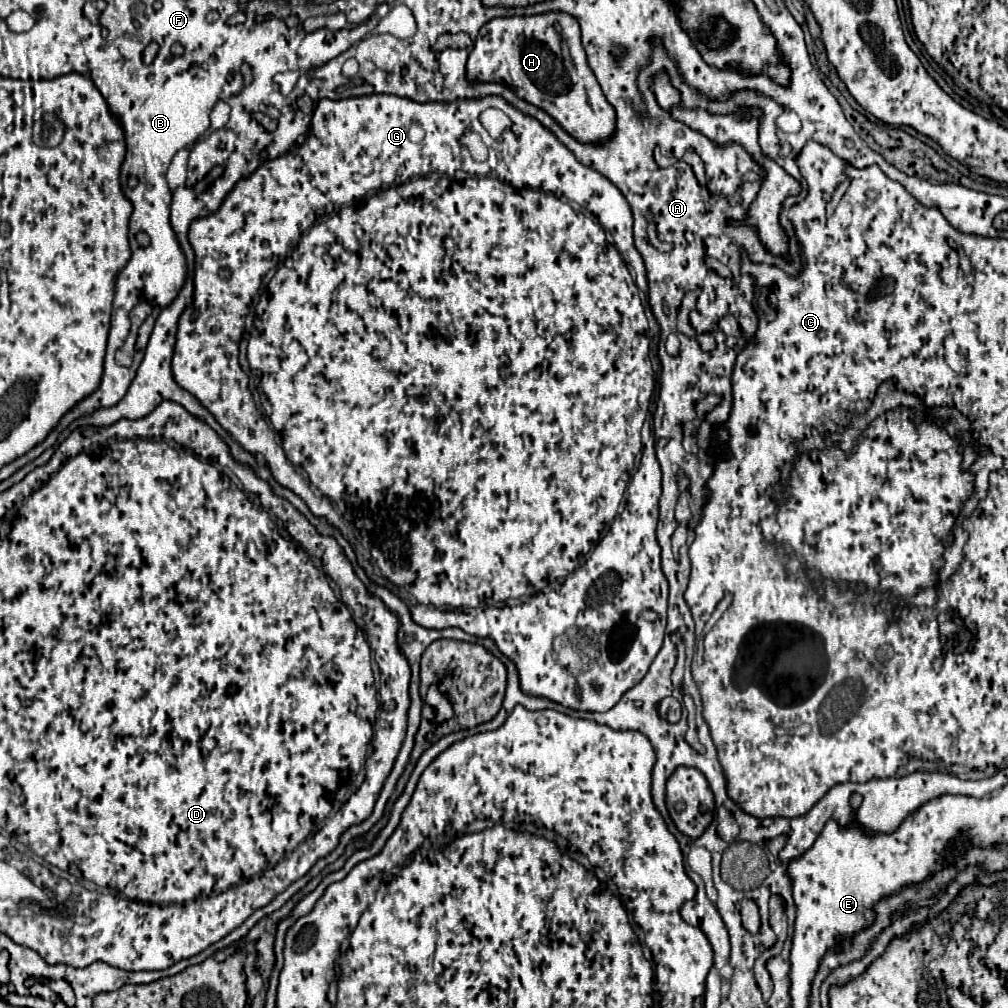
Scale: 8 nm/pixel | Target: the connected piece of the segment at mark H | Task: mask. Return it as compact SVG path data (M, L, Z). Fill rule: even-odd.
M547 12L539 16L511 16L487 22L479 30L469 54L467 78L471 82L511 84L511 90L519 98L545 110L577 142L607 142L615 132L615 108L607 102L595 74L587 66L579 24L569 14ZM563 40L567 44L567 58L561 50Z

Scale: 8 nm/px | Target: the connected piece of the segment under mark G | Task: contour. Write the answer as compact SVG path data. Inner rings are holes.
M371 94L371 96L361 96L361 98L345 98L345 100L327 100L327 98L325 98L325 100L321 100L321 102L319 102L319 104L317 104L317 108L315 108L315 112L313 112L313 120L311 120L311 132L309 132L309 136L307 136L307 140L305 140L305 142L303 142L303 144L301 144L301 146L299 146L299 150L295 150L295 152L287 152L287 154L283 154L283 156L279 156L279 158L275 158L275 160L267 160L267 162L263 162L263 164L261 164L261 166L259 166L259 168L257 168L257 170L255 170L255 172L253 172L253 174L251 174L251 176L249 176L249 178L243 178L243 180L241 180L241 182L239 182L239 184L237 184L237 186L235 186L235 188L233 188L233 190L231 190L231 194L229 194L229 196L227 196L227 198L225 198L225 202L223 202L223 204L221 204L221 208L219 208L219 210L217 210L217 212L215 212L215 214L211 214L211 216L207 216L207 218L201 218L201 220L195 220L195 222L193 222L193 224L191 224L191 230L189 230L189 242L191 242L191 246L193 246L193 250L195 250L195 294L193 294L193 306L191 306L191 308L189 308L189 310L185 310L185 312L183 312L183 316L181 316L181 320L179 320L179 332L177 332L177 344L175 344L175 354L173 354L173 374L175 374L175 380L177 380L177 384L179 384L179 386L181 386L181 388L185 388L185 390L189 390L189 392L191 392L191 394L193 394L193 396L195 396L195 398L197 398L197 400L199 400L199 402L201 402L201 404L203 404L203 406L205 406L205 408L207 408L207 410L209 410L209 412L211 412L211 414L213 414L213 416L215 416L215 418L217 418L217 422L219 422L219 424L221 424L221 426L223 426L223 428L225 428L225 430L227 430L227 432L229 432L229 434L231 434L231 436L233 436L233 438L235 438L235 440L237 440L237 442L239 442L239 444L241 444L241 446L243 446L243 448L245 448L245 450L249 450L249 452L251 452L251 454L263 454L263 456L265 456L265 460L267 460L267 464L269 464L269 468L271 468L271 472L273 472L273 476L275 476L275 480L277 480L277 482L279 482L279 484L281 484L281 486L285 486L285 488L289 488L289 490L293 490L293 492L295 492L295 494L297 494L297 496L301 496L301 498L303 498L303 500L305 500L305 504L307 504L307 506L309 506L309 510L311 510L311 512L313 512L313 514L315 514L315 516L325 516L325 518L327 518L327 520L329 520L329 522L331 522L331 524L333 524L333 526L337 526L337 528L341 528L341 526L343 526L343 536L345 536L345 538L347 538L347 534L349 534L349 542L351 542L351 544L353 544L353 546L369 546L369 550L365 550L365 552L371 552L371 558L373 558L373 560L375 560L375 564L377 564L377 566L379 566L379 568L381 568L381 572L383 572L383 576L385 576L385 578L389 578L389 580L391 580L391 582L393 582L393 584L395 584L395 586L397 586L397 590L399 590L399 592L403 592L403 594L405 594L405 596L403 596L403 598L407 598L407 602L409 602L409 596L415 596L415 600L417 600L417 602L419 602L419 604L425 604L425 606L427 606L427 604L433 604L433 606L435 606L435 608L441 608L441 606L453 606L453 608L441 608L441 610L451 610L451 612L453 612L453 614L451 614L451 612L445 612L445 614L435 614L435 616L417 616L417 620L415 620L415 622L417 622L417 624L421 624L421 626L423 626L423 628L437 628L437 630L439 630L439 628L449 628L449 626L457 626L457 628L461 628L461 630L463 630L463 632L467 632L467 634L475 634L475 636L481 636L481 638L483 638L483 636L489 636L489 638L495 638L495 644L497 644L497 648L499 648L499 650L501 650L501 652L503 652L503 654L505 654L505 656L509 656L509 658L511 658L511 660L513 660L513 662L515 662L515 664L517 664L517 670L519 670L519 678L521 678L521 690L523 690L523 692L527 692L527 694L533 694L533 696L543 696L543 698L549 698L549 700L553 700L553 702L559 702L559 704L563 704L563 706L567 706L567 708L573 708L573 710L581 710L581 712L605 712L605 710L609 710L609 708L613 708L613 706L615 706L615 704L617 704L617 702L619 702L619 700L621 700L621 696L623 696L623 694L625 694L625 692L627 692L627 690L629 690L629 688L633 688L633 686L635 686L635 684L637 684L637 682L641 682L641 680L643 680L643 676L645 676L645 674L647 674L647 670L649 670L649 666L651 666L651 662L653 662L653 658L655 658L655 656L657 656L657 652L659 652L659 648L661 648L661 644L663 644L663 634L665 634L665 618L667 618L667 594L669 594L669 586L667 586L667 578L665 578L665 574L663 574L663 570L661 570L661 546L659 546L659 542L657 542L657 536L655 536L655 528L657 528L657 520L659 520L659 496L661 496L661 468L659 468L659 462L657 462L657 458L655 458L655 450L653 450L653 446L647 446L647 444L645 444L645 448L643 448L643 444L641 444L641 426L643 426L643 422L645 422L645 416L647 416L647 410L649 410L649 400L651 400L651 394L653 394L653 388L655 388L655 378L653 378L653 368L651 368L651 362L649 362L649 327L650 327L650 331L651 331L651 332L652 332L652 333L654 333L654 336L653 336L653 338L652 338L652 340L651 340L651 344L652 344L652 345L657 345L657 344L658 344L658 343L659 343L659 340L660 340L660 339L659 339L659 335L658 335L658 333L657 333L657 330L656 330L656 329L657 329L657 321L656 321L656 319L655 319L655 317L654 317L654 315L653 315L653 313L652 313L652 311L651 311L651 309L650 309L650 308L649 308L649 307L647 307L647 308L646 308L646 309L645 309L645 312L643 312L643 306L641 306L641 298L639 298L639 294L637 294L637 290L635 290L635 284L636 284L636 285L637 285L637 287L638 287L638 288L639 288L639 290L641 290L641 291L642 291L642 292L644 292L644 293L645 293L645 295L647 295L647 292L648 292L648 280L647 280L647 274L645 274L645 266L643 266L643 260L641 260L641 254L639 254L639 252L637 252L637 250L635 250L635 246L633 246L633 216L631 216L631 208L629 208L629 206L627 206L627 200L625 200L625 198L623 198L623 194L621 194L621 192L619 192L619 190L617 190L617 186L615 186L615 184L611 184L611 180L607 180L607 178L603 178L603 174L599 174L599 172L597 172L597 170L591 170L591 168L589 168L589 166L583 166L583 164L581 164L581 162L579 162L579 160L577 160L577 158L575 158L575 156L573 156L573 154L571 154L571 150L567 150L567 148L565 148L565 146L563 146L563 144L561 144L561 142L559 142L559 140L557 140L557 138L555 138L555 136L553 136L553 134L551 134L551 130L547 130L547 128L545 128L545 126L541 126L541 124L539 124L539 122L535 122L535 118L531 118L531 116L525 116L525 114L523 114L523 112L519 112L519 110L515 110L515 108L513 108L513 106L511 106L511 104L509 104L509 102L505 102L505 100L503 100L503 98L499 98L499 96L487 96L487 98L479 98L479 100L455 100L455 102L447 102L447 104L441 104L441 102L427 102L427 104L419 104L419 102L411 102L411 100L409 100L409 98L399 98L399 96L391 96L391 94ZM487 108L499 108L499 110L503 110L503 112L505 112L505 114L507 114L507 116L509 116L509 120L511 120L511 128L507 128L507 130L503 130L503 134L501 134L501 140L499 140L499 142L485 142L485 144L487 144L487 148L489 148L489 158L487 158L487 160L485 160L485 162L475 162L475 160L473 160L473 158L471 158L471 154L469 154L469 150L467 150L467 148L465 148L465 146L463 146L463 144L461 144L461 142L459 142L459 138L461 138L461 136L463 136L463 134L469 134L469 132L477 132L477 130L479 130L479 126L471 126L471 122L473 122L473 120L477 120L477 118L479 118L479 114L481 114L481 112L483 112L483 110L487 110ZM551 190L553 190L553 192L555 192L555 190L557 190L557 192L563 192L563 198L555 198L555 194L551 194ZM607 234L611 234L611 242L613 242L613 248L615 248L615 246L617 246L617 248L615 248L615 250L609 250L609 246L611 246L611 244L609 244L609 242L607 242ZM283 258L287 258L287 260L285 260L285 264L283 264L283 266L281 266L281 268L279 268L279 270L277 270L277 272L275 272L275 276L273 276L273 280L271 280L271 282L269 282L269 290L267 290L267 300L265 300L265 304L263 304L263 306L259 306L259 310L257 310L257 318L255 318L255 330L253 330L253 332L251 332L251 336L249 336L249 366L250 366L250 372L251 372L251 374L252 374L252 375L253 375L253 376L251 376L251 377L252 377L252 378L253 378L253 379L254 379L254 382L255 382L255 383L256 383L256 385L258 385L258 384L259 384L259 392L261 392L261 410L263 410L263 412L265 412L265 414L267 414L267 418L269 418L269 420L271 420L271 424L273 424L273 426L271 426L271 424L269 424L269 422L267 422L267 418L265 418L265 414L263 414L263 412L261 412L261 410L259 410L259 408L257 408L257 404L255 404L255 400L253 400L253 396L251 396L251 390L249 390L249 376L247 376L247 374L245 374L245 372L243 372L243 368L241 368L241 364L239 364L239 342L241 342L241 336L243 336L243 328L245 328L245 316L247 316L247 314L249 314L249 310L251 310L251 306L253 306L253 298L255 298L255 294L257 294L257 290L259 290L259 286L261 286L261 282L263 282L263 278L265 278L265 274L267 274L267 272L269 272L269 270L271 270L271 268L277 268L277 266L279 266L279 262L283 262ZM225 268L227 268L227 270L231 270L231 276L229 276L229 278L221 278L221 276L219 276L219 272L221 272L221 270L225 270ZM273 428L275 428L275 430L277 430L277 432L279 432L279 434L281 434L281 438L283 438L283 448L285 448L285 452L287 452L287 456L285 456L285 452L283 452L283 448L281 448L281 444L279 444L279 442L277 442L277 434L275 434L275 430L273 430ZM641 448L643 448L643 458L641 458L641 466L639 466L639 470L637 470L637 472L635 472L635 460L637 460L637 456L639 456L639 452L641 452ZM291 464L295 464L295 466L301 466L301 468L303 468L303 470L305 470L305 472L307 472L307 476L309 476L309 480L311 480L311 482L313 482L313 484L315 484L315 486L317 486L317 488L319 488L319 490L321 490L321 494L325 494L325 496L329 496L329 498L331 498L331 500L333 500L333 502L335 502L335 504L337 504L337 510L339 510L339 512L337 512L337 510L335 510L335 508L333 508L333 504L331 504L331 500L329 500L329 498L323 498L323 496L321 496L321 498L319 498L319 496L315 496L315 492L313 492L313 490L311 490L311 486L309 486L309 484L307 484L307 480L305 480L305 476L303 476L303 474L301 474L301 472L299 472L299 470L297 470L297 468L295 468L295 466L291 466ZM627 484L629 484L629 496L627 496L627 504L625 504L625 510L623 510L623 512L621 512L621 514L619 514L619 516L617 516L617 508L619 508L619 504L621 504L621 500L623 500L623 494L625 494L625 490L627 490ZM569 628L581 628L581 630L587 630L587 634L589 634L589 654L583 654L583 666L581 666L581 668L579 668L579 670L567 670L567 668L563 668L563 666L559 666L559 664L557 664L557 662L555 662L555 658L553 658L553 640L555 640L555 638L557 638L557 636L561 636L561 634L565 634L565 632L567 632L567 630L569 630Z

